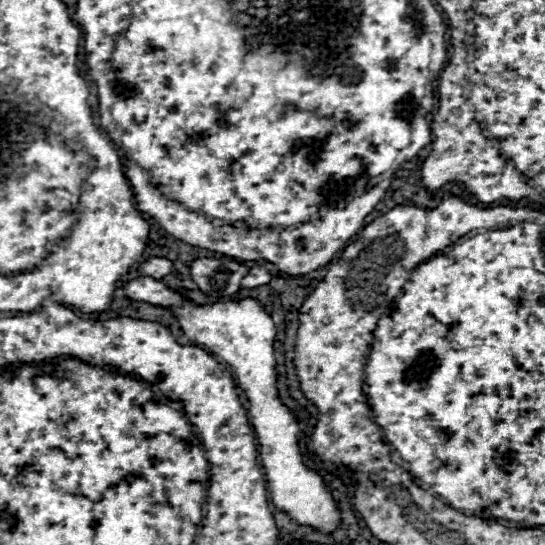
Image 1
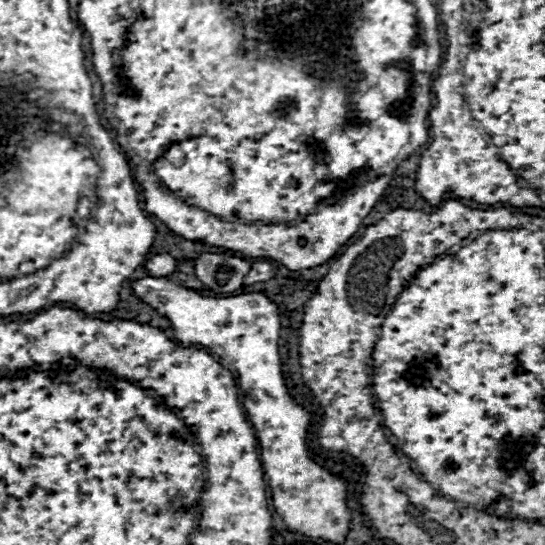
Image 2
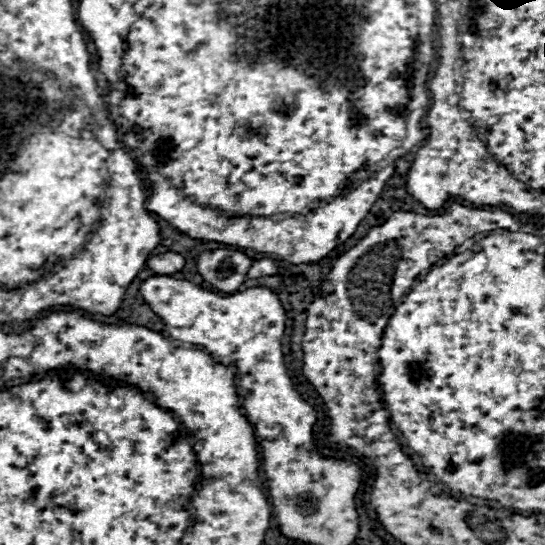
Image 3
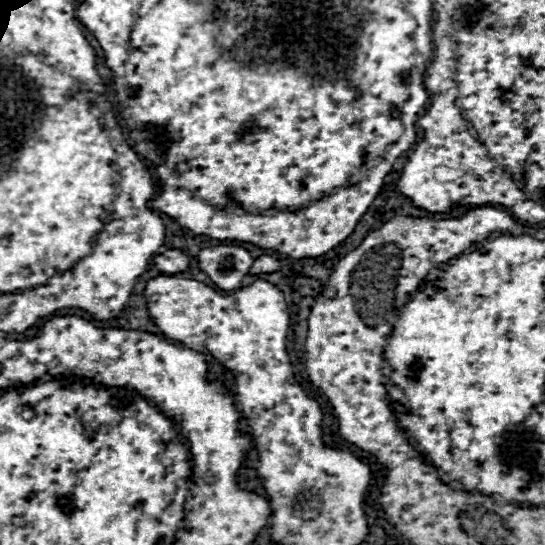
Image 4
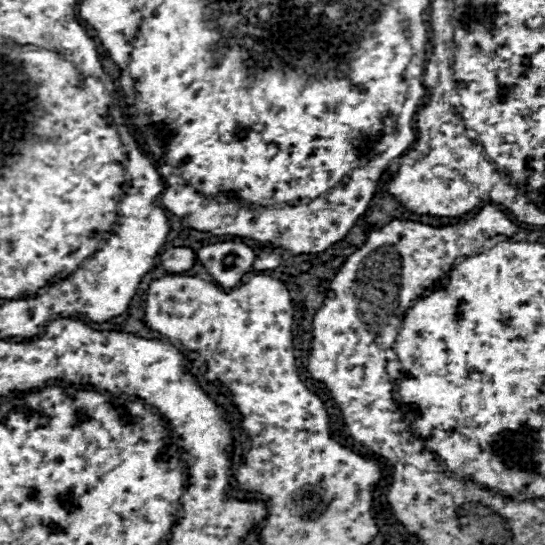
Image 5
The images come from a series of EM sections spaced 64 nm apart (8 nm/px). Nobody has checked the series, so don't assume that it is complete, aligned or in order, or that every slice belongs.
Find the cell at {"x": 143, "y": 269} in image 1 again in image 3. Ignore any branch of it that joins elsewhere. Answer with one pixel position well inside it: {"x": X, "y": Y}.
{"x": 166, "y": 264}

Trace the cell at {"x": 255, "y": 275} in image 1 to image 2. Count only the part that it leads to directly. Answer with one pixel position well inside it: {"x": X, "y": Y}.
{"x": 262, "y": 272}

